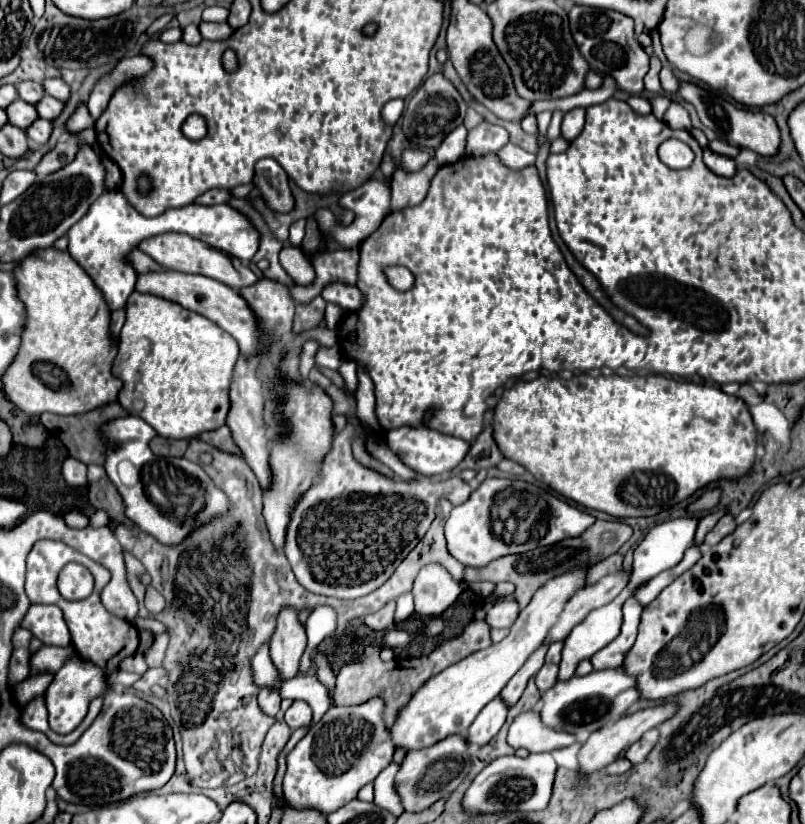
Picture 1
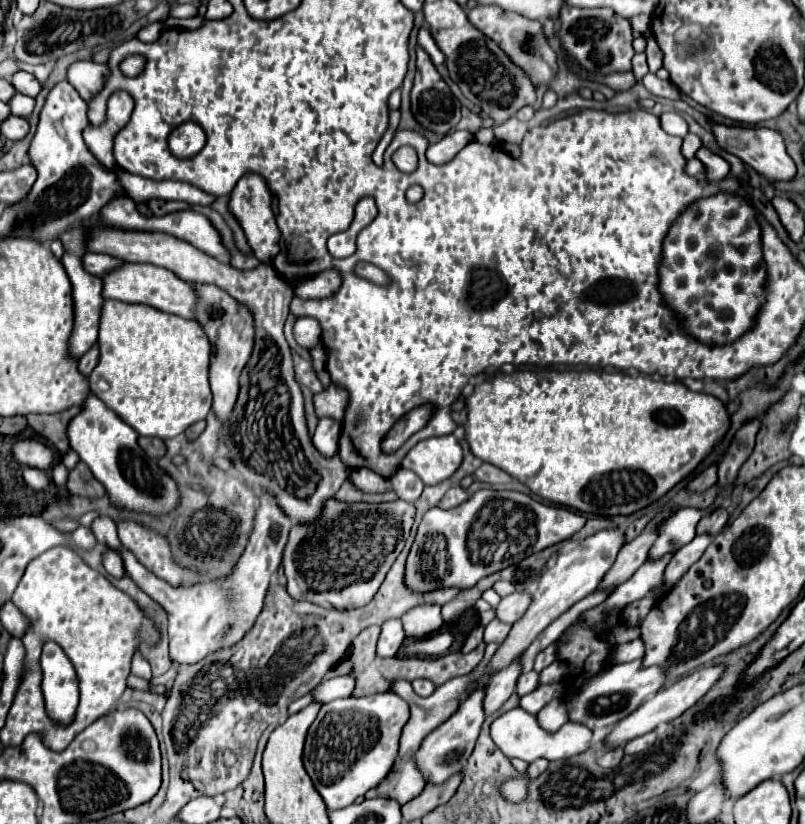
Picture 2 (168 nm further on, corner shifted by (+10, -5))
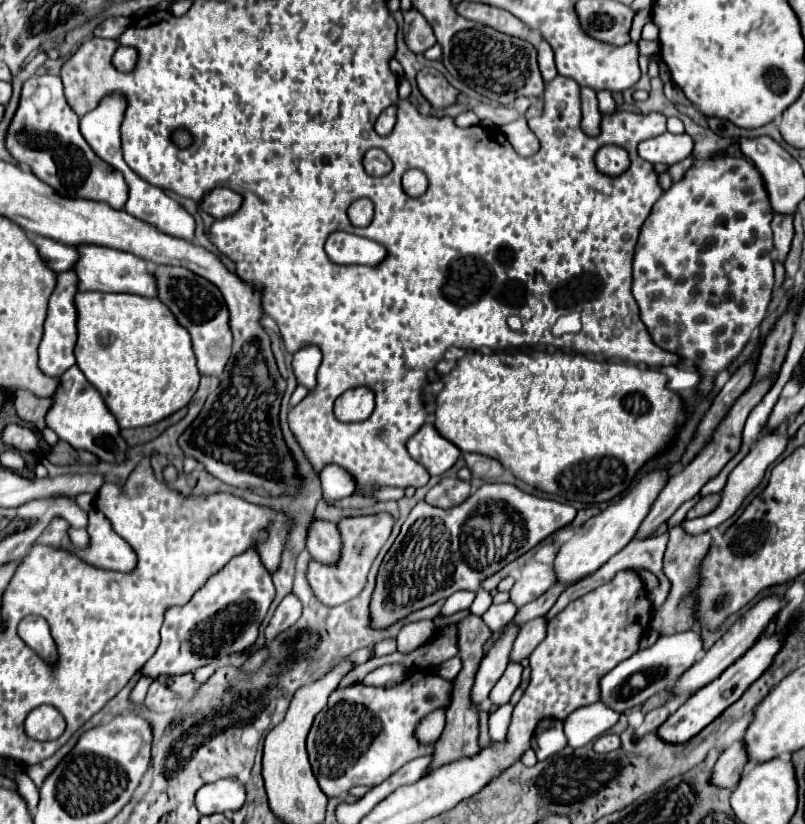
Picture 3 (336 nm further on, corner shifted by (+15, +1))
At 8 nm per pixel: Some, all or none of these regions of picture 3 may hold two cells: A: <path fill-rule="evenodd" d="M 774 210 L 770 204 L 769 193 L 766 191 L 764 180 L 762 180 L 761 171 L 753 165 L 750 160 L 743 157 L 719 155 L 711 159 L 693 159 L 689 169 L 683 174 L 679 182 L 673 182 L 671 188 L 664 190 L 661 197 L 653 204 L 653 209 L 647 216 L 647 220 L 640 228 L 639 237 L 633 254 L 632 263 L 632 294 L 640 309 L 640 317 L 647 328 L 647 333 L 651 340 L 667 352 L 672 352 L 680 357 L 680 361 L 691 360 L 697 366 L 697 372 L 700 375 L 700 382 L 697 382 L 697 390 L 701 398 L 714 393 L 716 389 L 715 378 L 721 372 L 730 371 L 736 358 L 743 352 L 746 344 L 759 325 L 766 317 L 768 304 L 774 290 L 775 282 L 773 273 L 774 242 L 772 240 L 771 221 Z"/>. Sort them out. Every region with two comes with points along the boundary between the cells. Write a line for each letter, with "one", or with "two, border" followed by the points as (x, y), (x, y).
A: one

